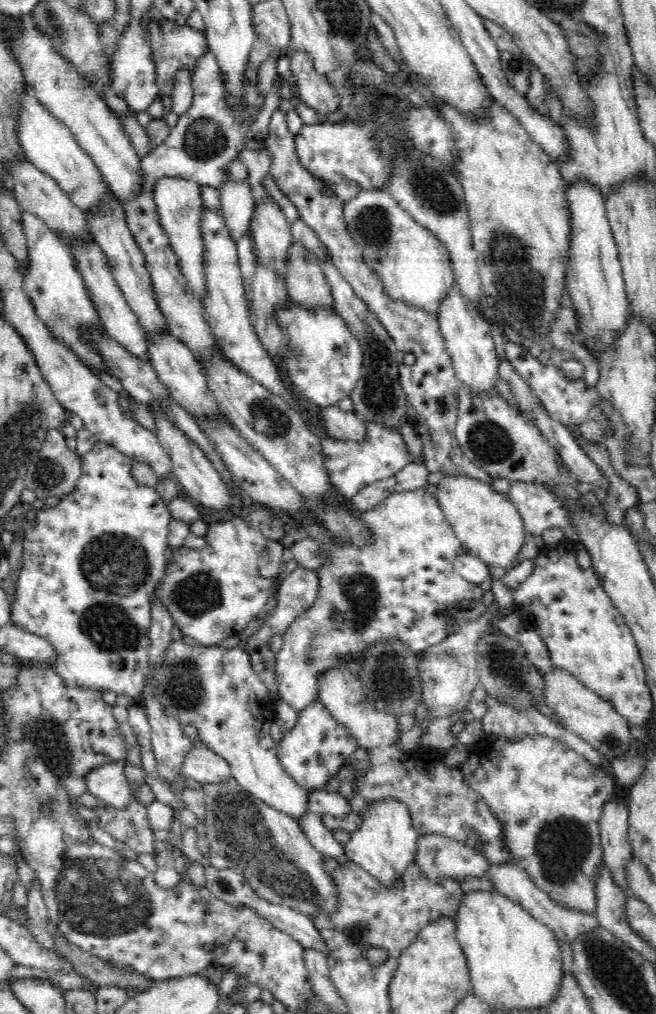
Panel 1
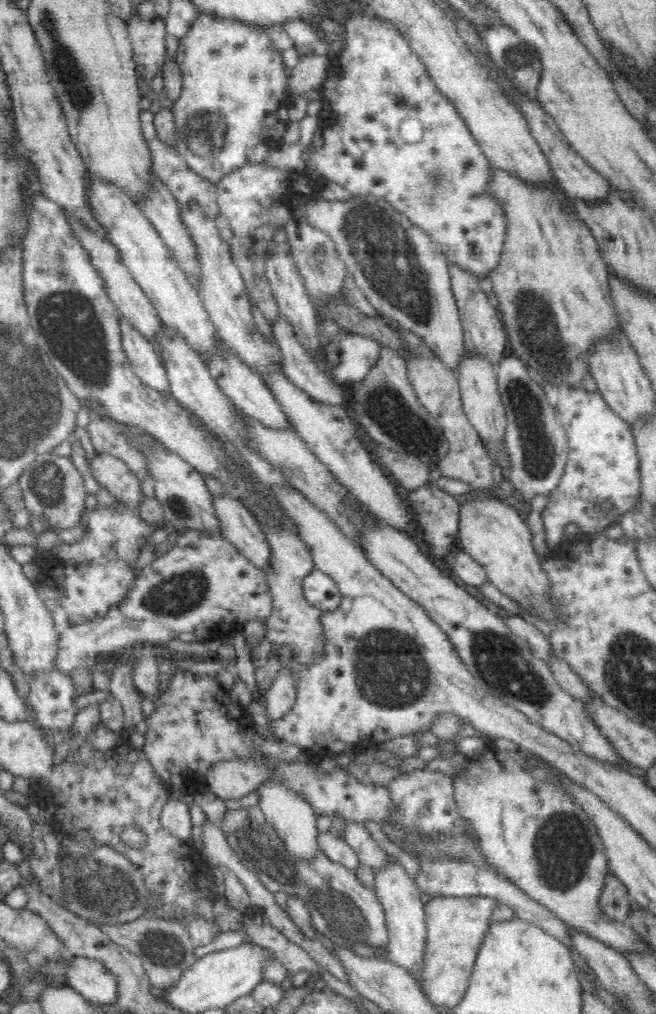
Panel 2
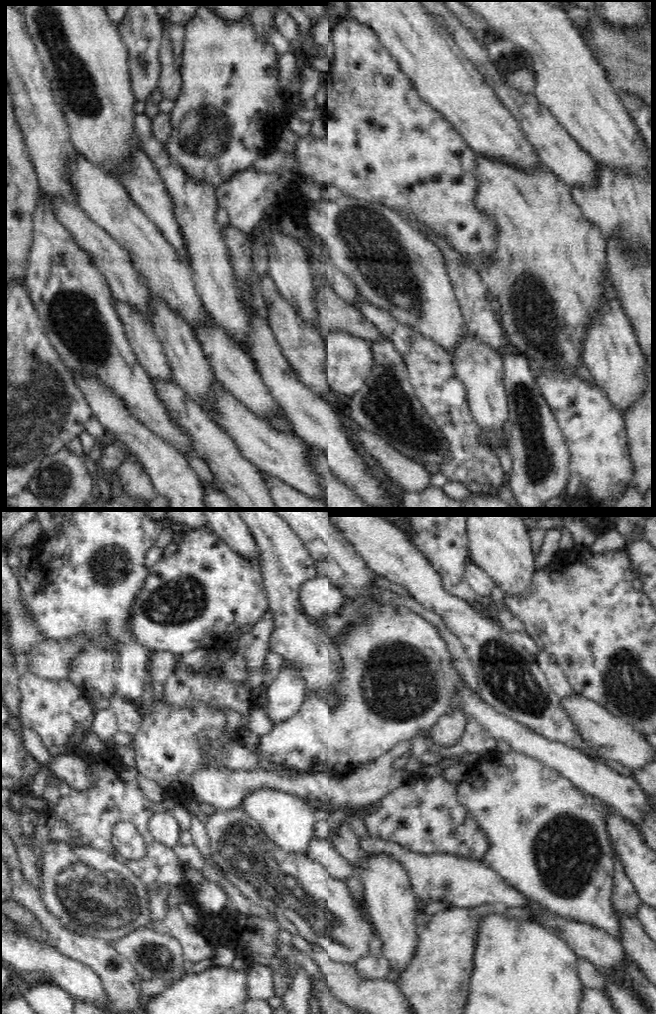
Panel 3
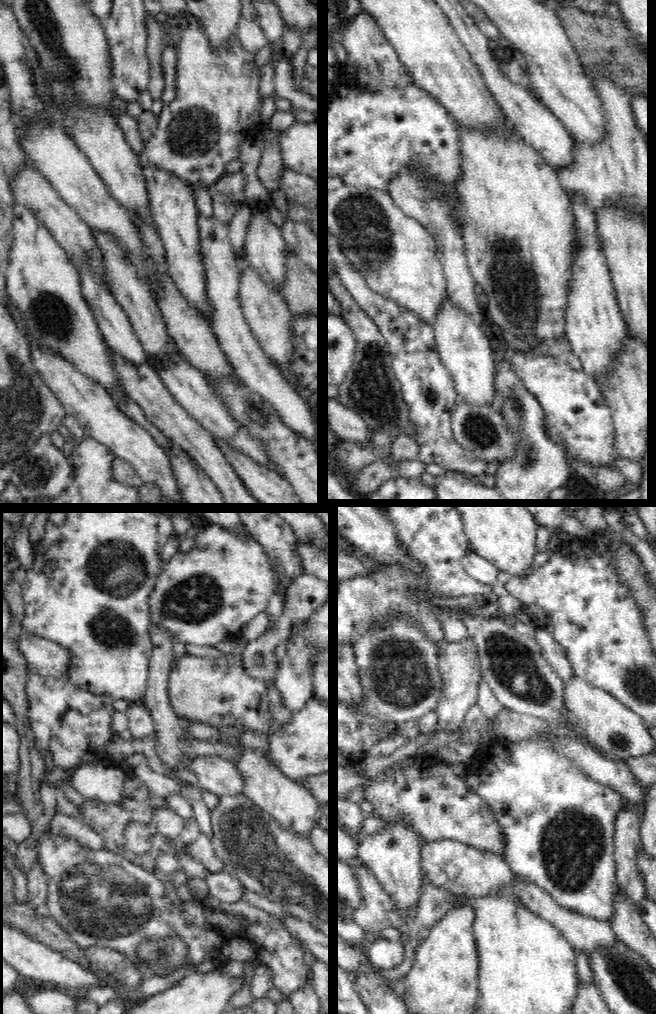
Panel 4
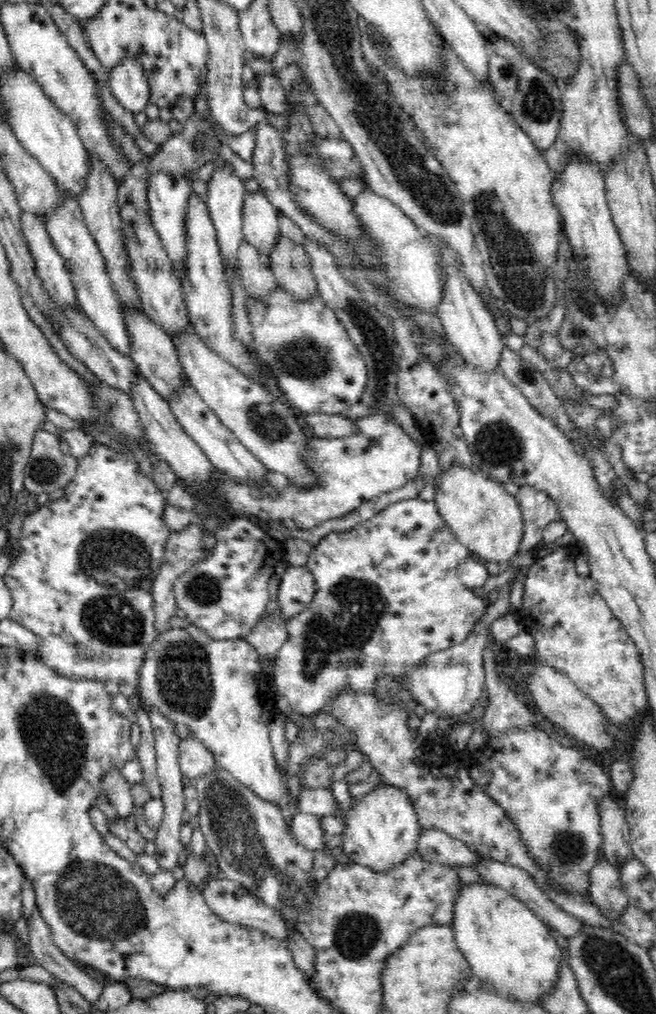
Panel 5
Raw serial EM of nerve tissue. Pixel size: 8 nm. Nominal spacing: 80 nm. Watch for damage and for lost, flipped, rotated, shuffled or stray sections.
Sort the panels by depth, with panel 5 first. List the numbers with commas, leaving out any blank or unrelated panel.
5, 1, 4, 3, 2

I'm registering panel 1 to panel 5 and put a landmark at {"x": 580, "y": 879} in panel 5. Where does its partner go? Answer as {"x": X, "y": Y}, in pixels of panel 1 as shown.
{"x": 576, "y": 874}

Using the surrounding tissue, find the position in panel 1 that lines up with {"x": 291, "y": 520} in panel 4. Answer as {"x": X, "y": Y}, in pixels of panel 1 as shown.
{"x": 289, "y": 515}

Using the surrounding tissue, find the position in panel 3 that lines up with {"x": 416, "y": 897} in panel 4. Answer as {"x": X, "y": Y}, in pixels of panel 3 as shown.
{"x": 404, "y": 909}

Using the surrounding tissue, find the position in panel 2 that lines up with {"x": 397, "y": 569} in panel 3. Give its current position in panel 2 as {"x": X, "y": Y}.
{"x": 384, "y": 558}

